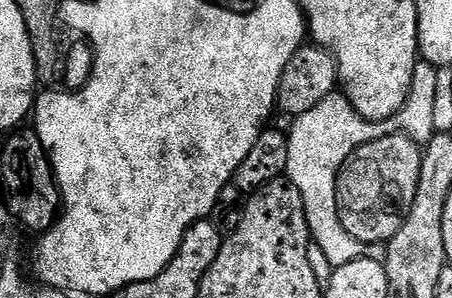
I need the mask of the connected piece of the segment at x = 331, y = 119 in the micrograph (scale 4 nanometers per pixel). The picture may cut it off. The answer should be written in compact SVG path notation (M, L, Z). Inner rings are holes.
M338 90L312 106L312 110L293 117L291 124L294 125L288 128L286 138L288 166L285 175L296 186L296 190L300 190L313 247L322 251L322 256L330 263L331 269L348 266L348 262L356 262L360 258L379 259L379 249L375 245L360 242L352 238L348 230L344 230L338 213L336 182L338 171L344 166L346 159L360 146L387 135L387 125L365 120L350 104L350 99Z

